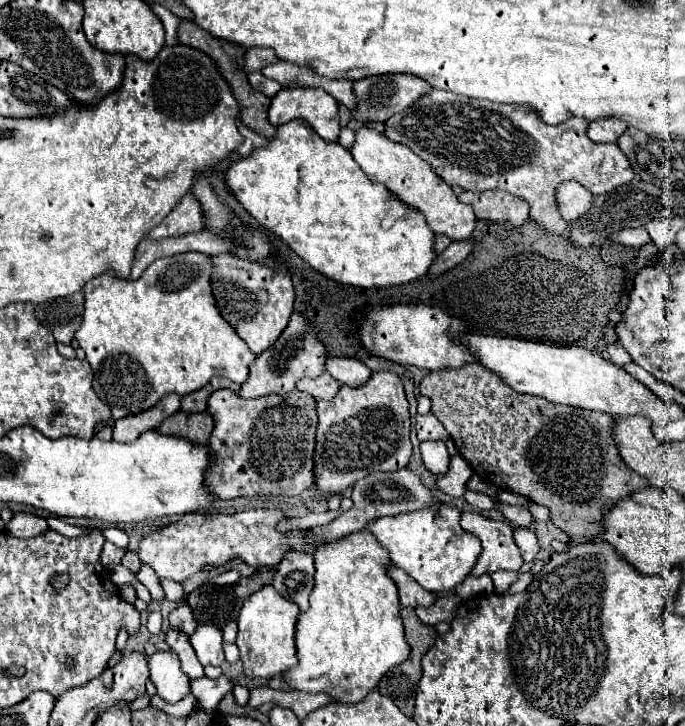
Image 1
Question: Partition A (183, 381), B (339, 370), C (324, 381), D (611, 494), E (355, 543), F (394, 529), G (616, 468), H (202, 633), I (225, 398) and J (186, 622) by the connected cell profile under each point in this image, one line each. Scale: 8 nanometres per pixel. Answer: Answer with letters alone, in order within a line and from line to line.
A
B
C
D G
E
F
H
I
J

